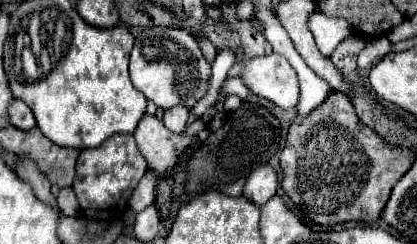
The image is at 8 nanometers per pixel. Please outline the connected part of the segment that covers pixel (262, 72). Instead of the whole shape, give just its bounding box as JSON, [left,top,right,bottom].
[242,54,300,110]

